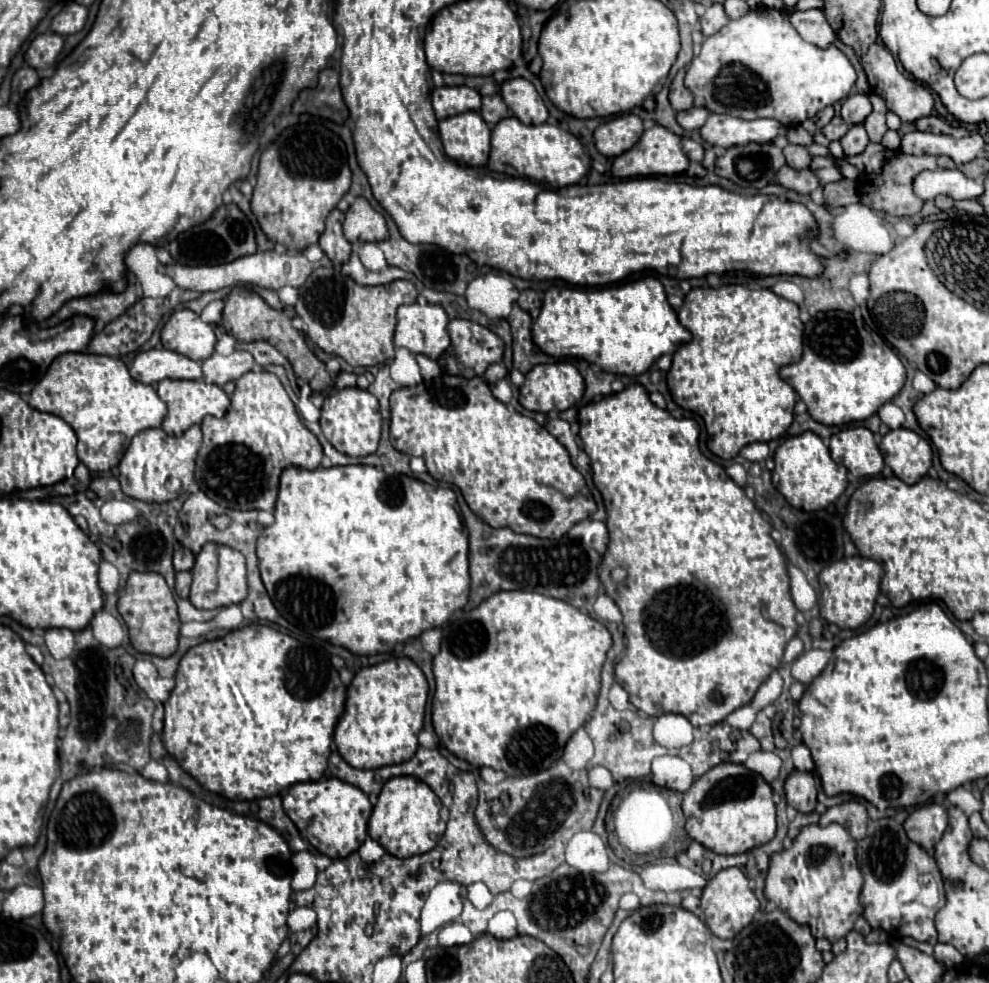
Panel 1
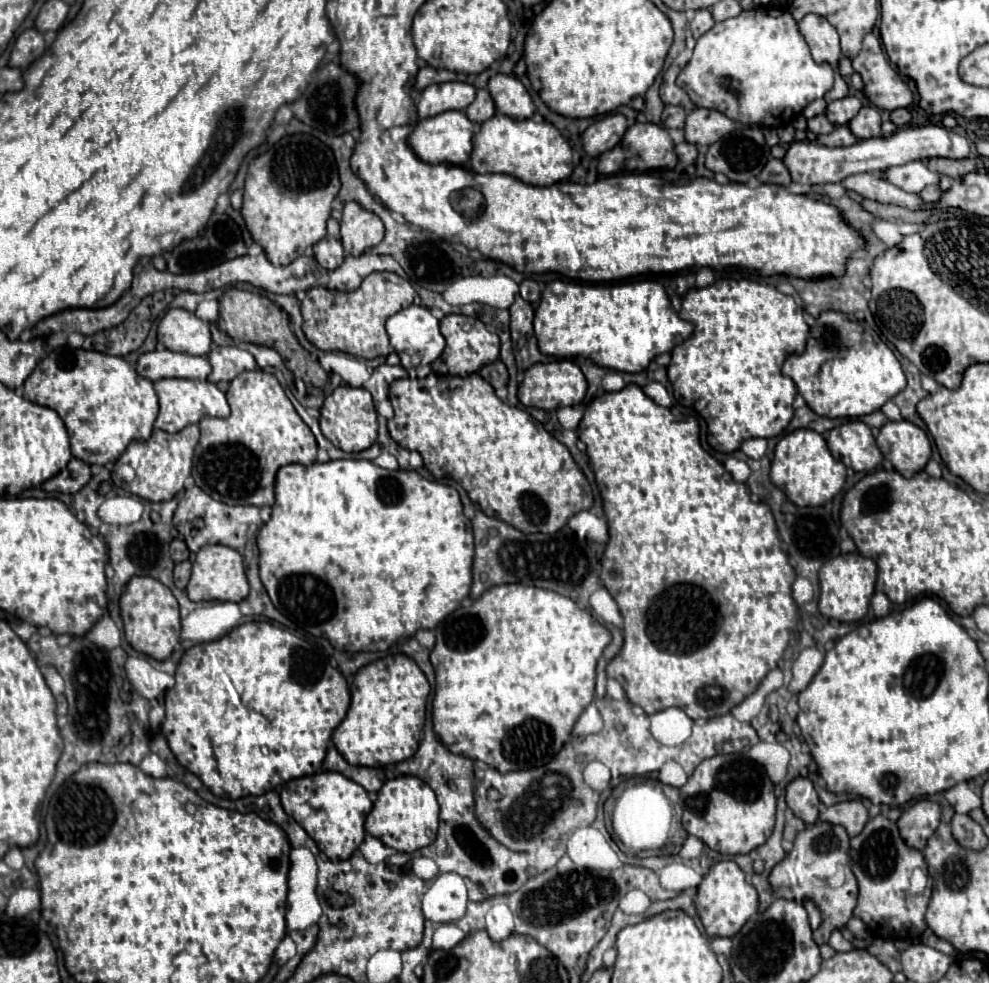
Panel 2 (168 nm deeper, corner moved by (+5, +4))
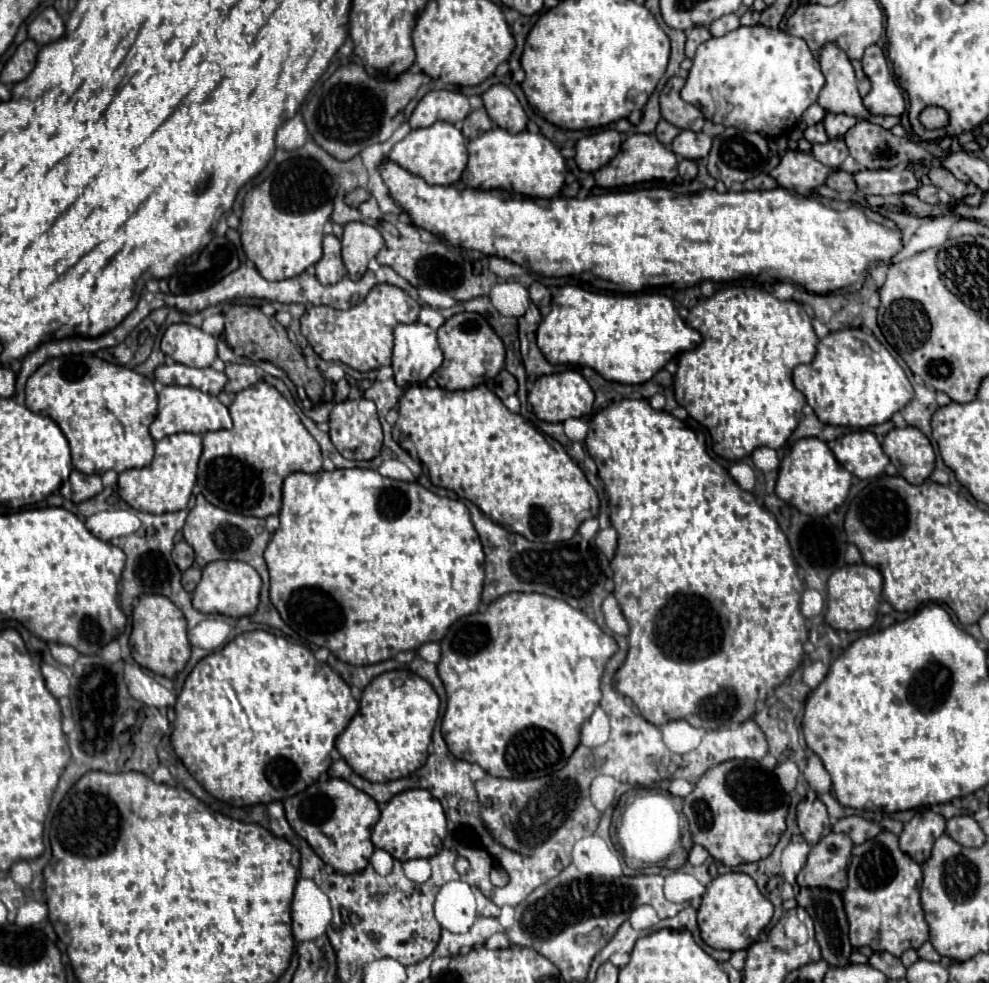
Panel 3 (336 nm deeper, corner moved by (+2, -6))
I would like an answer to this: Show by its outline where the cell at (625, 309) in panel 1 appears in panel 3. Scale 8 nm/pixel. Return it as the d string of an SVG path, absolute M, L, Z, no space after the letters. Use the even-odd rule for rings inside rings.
M562 286L552 298L552 310L538 326L538 348L550 364L590 366L602 378L620 384L644 384L676 354L692 350L700 344L700 334L688 328L674 310L670 298L662 294L606 294L590 292L580 286Z

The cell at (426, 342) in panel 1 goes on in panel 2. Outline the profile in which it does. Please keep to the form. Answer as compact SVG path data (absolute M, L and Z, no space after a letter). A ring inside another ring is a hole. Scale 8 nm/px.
M417 304L393 314L387 320L387 334L405 370L413 368L413 354L421 356L421 364L431 364L445 348L445 338L439 332L439 320L429 308Z

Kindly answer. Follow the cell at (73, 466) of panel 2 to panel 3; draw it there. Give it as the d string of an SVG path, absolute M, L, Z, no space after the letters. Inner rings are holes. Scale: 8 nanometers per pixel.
M72 470L70 484L72 484L72 502L74 504L84 502L84 500L96 496L98 492L102 492L100 476L88 476L88 474L82 474L78 470Z

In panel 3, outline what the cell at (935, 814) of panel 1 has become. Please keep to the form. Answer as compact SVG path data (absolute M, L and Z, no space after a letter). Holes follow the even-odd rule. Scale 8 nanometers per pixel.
M930 808L918 810L910 822L904 824L900 834L900 850L912 856L918 864L924 864L930 856L932 844L938 836L946 832L946 820L942 814L932 812Z

